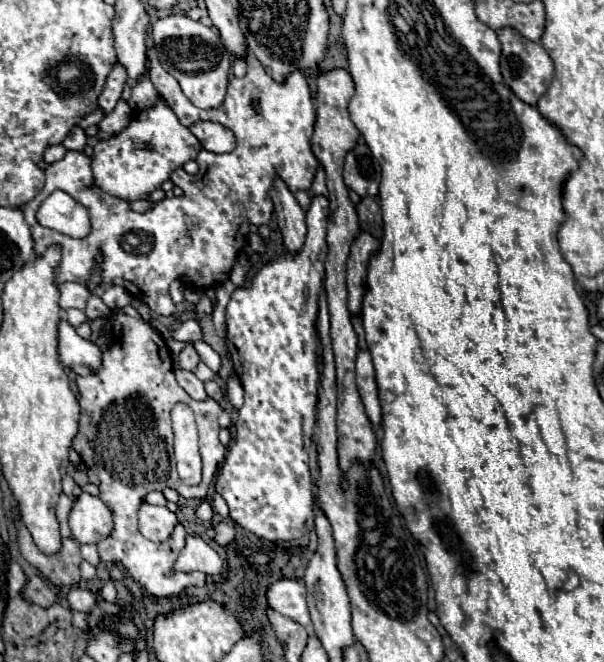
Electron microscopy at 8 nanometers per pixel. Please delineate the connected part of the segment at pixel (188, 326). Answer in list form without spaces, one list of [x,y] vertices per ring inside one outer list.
[[[188,319],[180,325],[180,329],[172,331],[172,337],[178,341],[198,341],[202,339],[202,331],[196,319]]]

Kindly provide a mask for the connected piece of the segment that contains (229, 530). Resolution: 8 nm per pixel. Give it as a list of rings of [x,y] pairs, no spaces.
[[[222,521],[218,525],[214,525],[214,541],[220,545],[220,547],[226,547],[228,543],[234,541],[234,535],[236,535],[236,527],[232,521]]]

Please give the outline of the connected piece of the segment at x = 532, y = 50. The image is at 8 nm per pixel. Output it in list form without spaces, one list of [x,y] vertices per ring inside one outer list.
[[[500,29],[498,31],[498,39],[502,43],[502,61],[500,61],[500,69],[504,75],[504,81],[508,83],[508,87],[528,105],[536,105],[538,99],[546,93],[550,81],[552,81],[552,73],[554,73],[554,63],[550,59],[550,55],[546,53],[546,49],[536,43],[536,41],[528,41],[524,35],[516,33],[516,29]]]

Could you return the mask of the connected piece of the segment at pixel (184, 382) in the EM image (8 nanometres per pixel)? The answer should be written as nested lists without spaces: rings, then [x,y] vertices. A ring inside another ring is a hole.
[[[176,369],[176,381],[178,381],[178,385],[180,385],[192,399],[196,399],[196,401],[206,401],[206,399],[208,399],[208,395],[206,395],[206,391],[204,391],[204,383],[198,381],[194,373]]]

